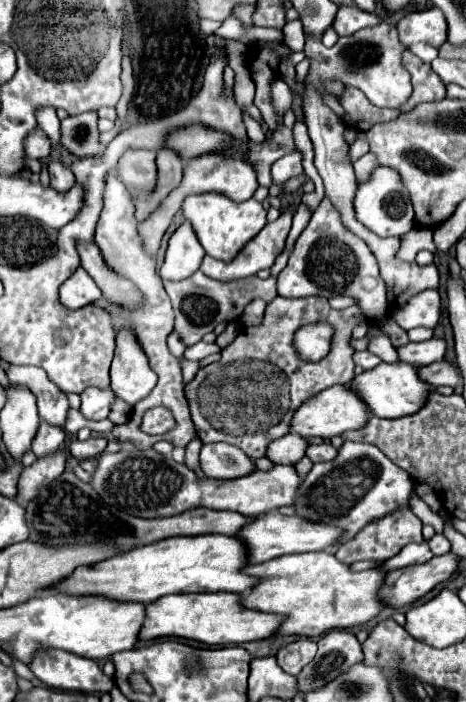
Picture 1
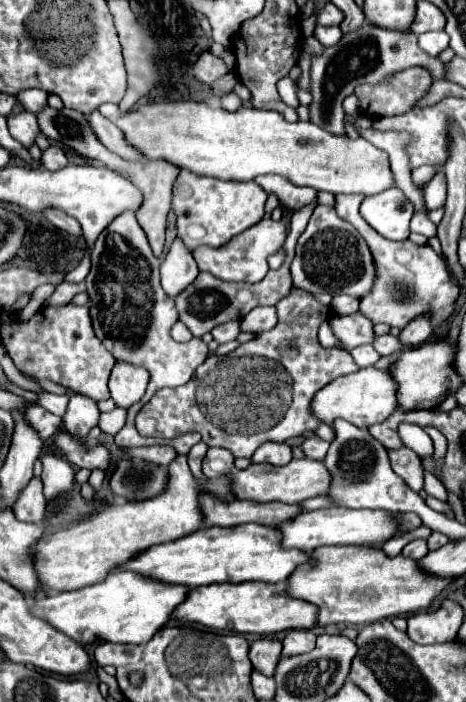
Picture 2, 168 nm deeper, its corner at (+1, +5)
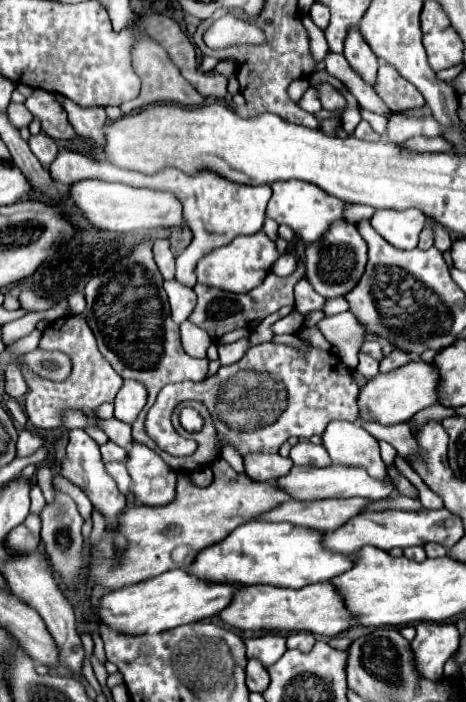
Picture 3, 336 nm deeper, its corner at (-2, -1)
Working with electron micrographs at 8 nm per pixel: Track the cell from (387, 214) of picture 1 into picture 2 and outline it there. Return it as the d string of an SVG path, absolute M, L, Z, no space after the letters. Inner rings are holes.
M398 187L366 197L362 201L360 213L368 221L368 225L374 227L386 239L402 241L410 235L408 225L414 207Z

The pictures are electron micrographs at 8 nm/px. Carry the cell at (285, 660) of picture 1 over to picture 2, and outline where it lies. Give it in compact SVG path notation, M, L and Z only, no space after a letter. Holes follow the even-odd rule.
M292 629L292 631L288 631L288 635L284 637L282 643L284 643L282 655L308 653L316 645L316 633L310 629Z

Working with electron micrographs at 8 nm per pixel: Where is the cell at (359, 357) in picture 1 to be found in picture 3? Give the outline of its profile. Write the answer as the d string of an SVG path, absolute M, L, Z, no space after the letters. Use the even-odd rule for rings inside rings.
M359 353L359 365L357 365L355 371L361 373L365 379L371 379L371 377L375 377L379 373L379 361L373 359L367 353Z

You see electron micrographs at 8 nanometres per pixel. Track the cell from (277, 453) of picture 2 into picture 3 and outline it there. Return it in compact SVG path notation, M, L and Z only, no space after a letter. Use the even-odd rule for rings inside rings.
M251 455L245 457L245 473L255 481L275 481L277 477L283 477L293 467L293 461L289 457L281 455Z

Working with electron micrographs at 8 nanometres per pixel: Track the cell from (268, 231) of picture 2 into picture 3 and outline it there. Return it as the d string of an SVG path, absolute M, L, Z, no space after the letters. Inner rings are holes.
M259 231L253 235L235 237L229 245L205 255L197 263L195 273L197 273L199 283L213 285L213 287L219 287L219 289L225 289L231 293L245 293L245 291L251 291L263 283L269 269L277 261L277 257L279 257L279 251L277 251L275 243L265 235L265 231Z

